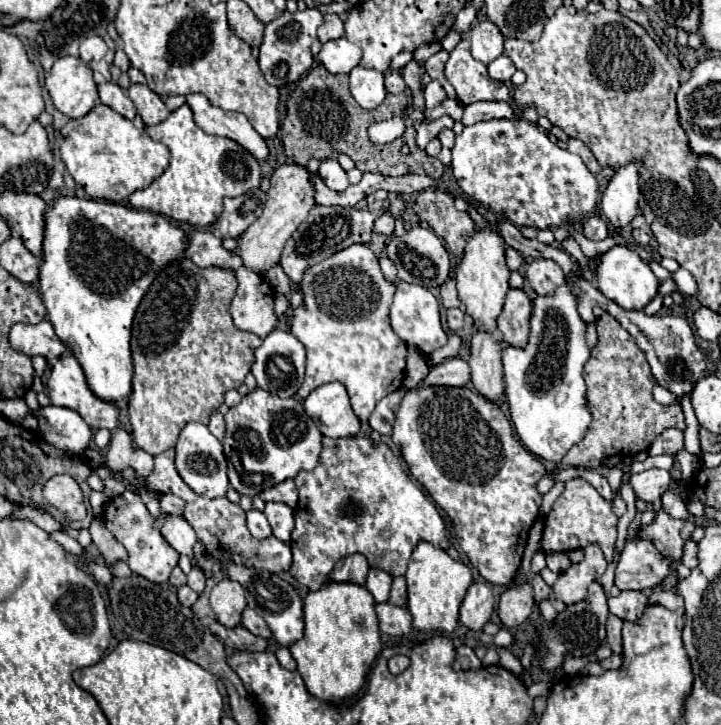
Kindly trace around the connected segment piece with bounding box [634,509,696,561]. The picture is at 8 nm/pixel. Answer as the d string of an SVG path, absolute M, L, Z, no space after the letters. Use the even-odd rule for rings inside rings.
M656 509L654 521L650 525L640 525L636 529L634 537L652 541L652 545L660 551L662 557L680 561L680 557L684 553L684 543L690 539L694 527L696 525L692 521L674 519L664 509Z

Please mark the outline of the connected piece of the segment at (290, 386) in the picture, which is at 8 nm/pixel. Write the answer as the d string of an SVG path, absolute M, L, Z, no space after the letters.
M274 329L258 349L254 349L254 363L250 367L252 375L258 381L258 387L278 395L278 397L294 397L300 385L304 383L304 365L306 365L306 349L304 345L288 331Z

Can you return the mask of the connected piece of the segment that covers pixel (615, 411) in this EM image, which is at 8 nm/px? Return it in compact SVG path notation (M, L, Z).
M604 313L600 319L596 319L598 329L598 345L592 349L592 357L584 367L584 379L588 385L588 405L592 411L592 425L586 433L586 439L560 461L560 467L552 473L546 473L536 489L544 495L554 485L554 473L568 469L568 467L586 467L586 469L598 469L600 461L604 457L632 457L632 453L646 451L650 443L668 427L678 427L680 431L686 429L686 421L682 415L680 403L672 405L660 405L652 397L654 377L650 373L650 365L646 365L646 357L642 349L638 349L632 335L620 327L620 323Z

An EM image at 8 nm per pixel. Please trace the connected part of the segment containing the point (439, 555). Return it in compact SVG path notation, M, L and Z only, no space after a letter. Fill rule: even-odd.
M418 541L408 561L406 583L408 583L408 609L414 617L412 621L414 629L452 633L458 627L458 609L472 583L472 571L468 565L464 565L458 559L452 559L444 549L428 541Z

